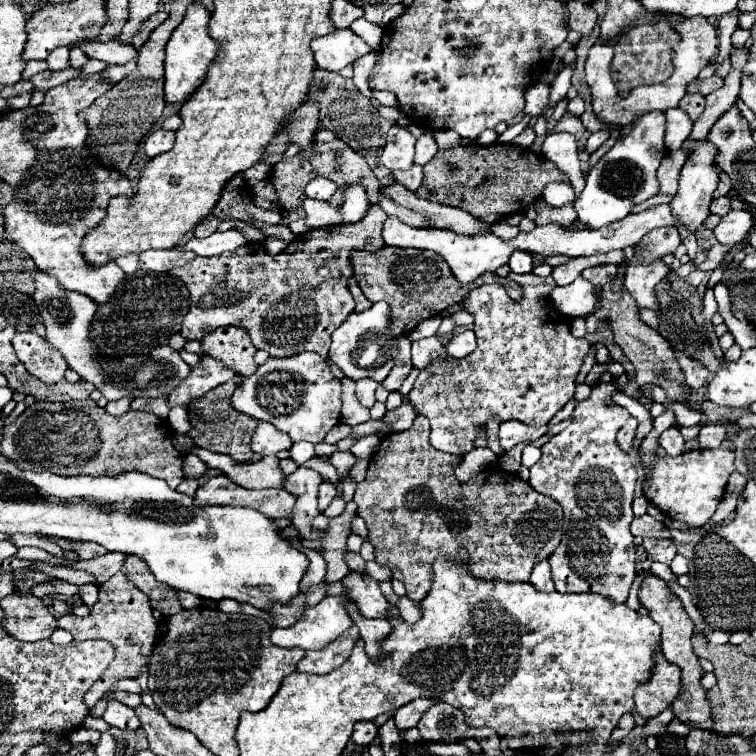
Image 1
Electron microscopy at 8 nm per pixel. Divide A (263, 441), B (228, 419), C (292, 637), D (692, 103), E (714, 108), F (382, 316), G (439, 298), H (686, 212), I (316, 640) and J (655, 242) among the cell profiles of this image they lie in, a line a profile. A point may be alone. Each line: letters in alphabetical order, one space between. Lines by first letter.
A
B
C I
D
E
F
G
H
J

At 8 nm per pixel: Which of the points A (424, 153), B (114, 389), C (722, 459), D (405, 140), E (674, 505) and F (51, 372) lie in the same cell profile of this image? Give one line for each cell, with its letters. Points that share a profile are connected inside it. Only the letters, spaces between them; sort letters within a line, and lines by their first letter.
A
B
C E
D
F

